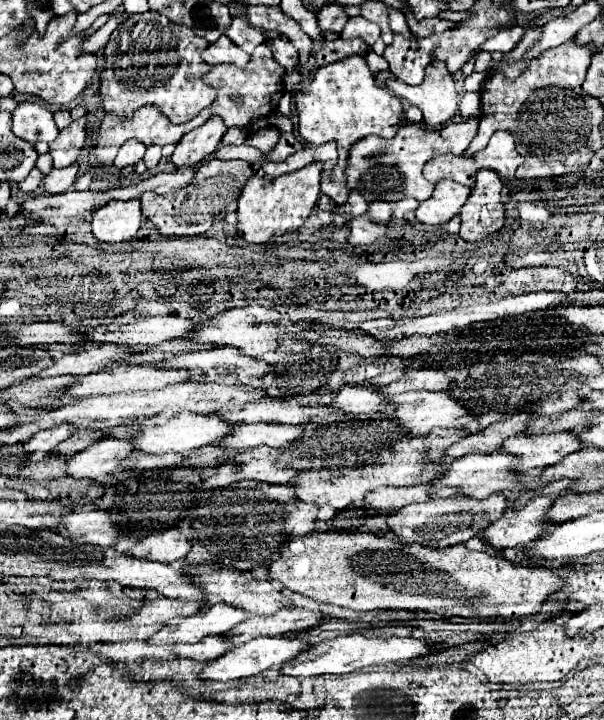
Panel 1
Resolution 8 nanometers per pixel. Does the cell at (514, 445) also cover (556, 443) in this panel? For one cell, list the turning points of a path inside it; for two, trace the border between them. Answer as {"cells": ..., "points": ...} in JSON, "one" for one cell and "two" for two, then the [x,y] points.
{"cells":"one","points":[[535,448]]}

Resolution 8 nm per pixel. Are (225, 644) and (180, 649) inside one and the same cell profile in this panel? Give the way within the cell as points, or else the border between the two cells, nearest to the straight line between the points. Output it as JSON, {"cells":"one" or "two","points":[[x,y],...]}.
{"cells":"one","points":[[203,648]]}

